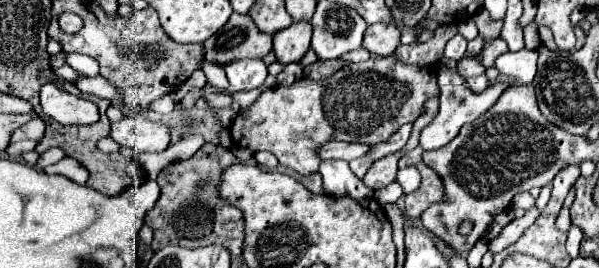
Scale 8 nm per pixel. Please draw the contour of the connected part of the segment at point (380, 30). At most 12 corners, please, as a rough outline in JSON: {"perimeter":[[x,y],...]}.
{"perimeter":[[373,23],[363,47],[379,57],[397,49],[401,29],[393,23]]}

